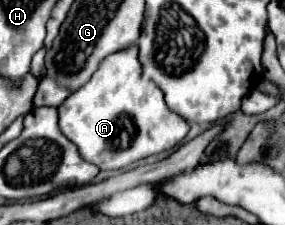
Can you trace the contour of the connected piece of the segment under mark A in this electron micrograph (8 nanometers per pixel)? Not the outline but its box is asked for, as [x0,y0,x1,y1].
[58,46,190,170]

